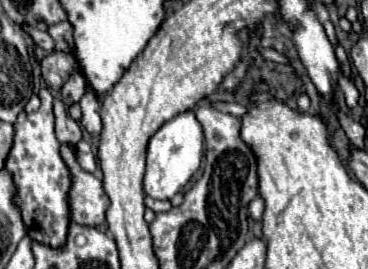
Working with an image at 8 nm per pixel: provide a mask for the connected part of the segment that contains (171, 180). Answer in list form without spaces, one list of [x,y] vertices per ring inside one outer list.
[[[192,111],[180,113],[168,123],[158,129],[150,139],[150,149],[146,157],[146,172],[143,180],[143,188],[146,195],[154,199],[172,199],[198,171],[202,163],[202,151],[204,151],[204,135],[202,127],[198,125],[198,119]]]

